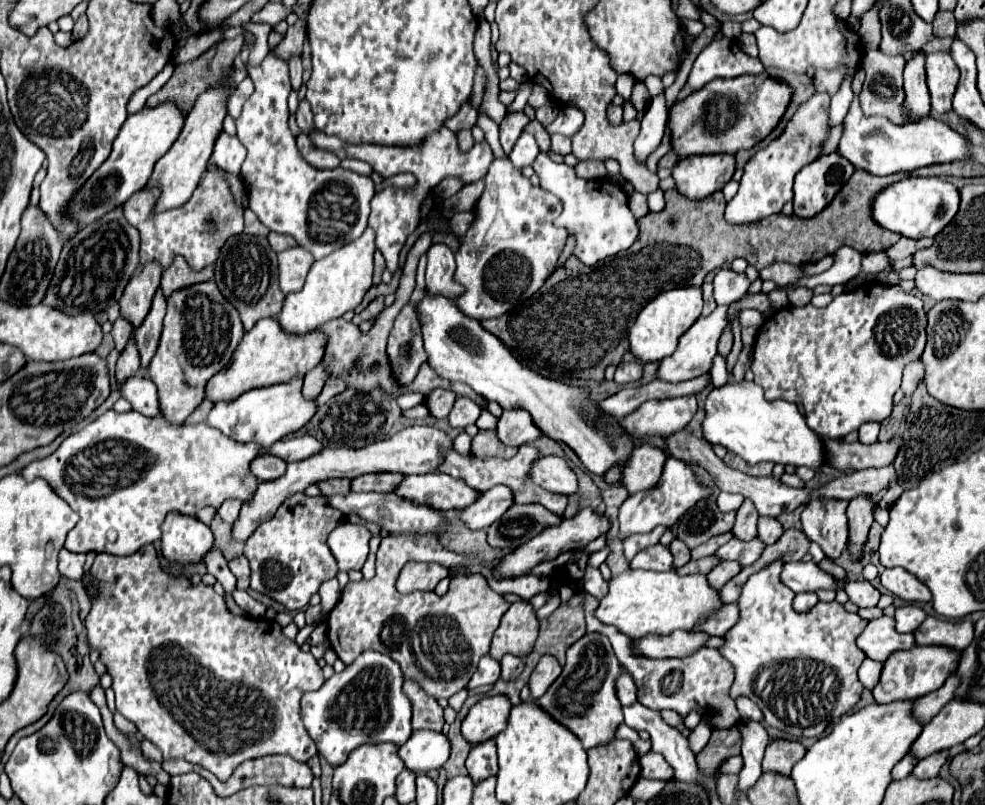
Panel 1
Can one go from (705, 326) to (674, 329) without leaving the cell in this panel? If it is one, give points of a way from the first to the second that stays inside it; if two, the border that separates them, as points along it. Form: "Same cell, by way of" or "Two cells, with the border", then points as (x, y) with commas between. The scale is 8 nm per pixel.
Two cells, with the border (660, 364), (662, 359), (671, 357), (676, 352), (682, 335), (685, 335), (686, 331), (701, 316)

